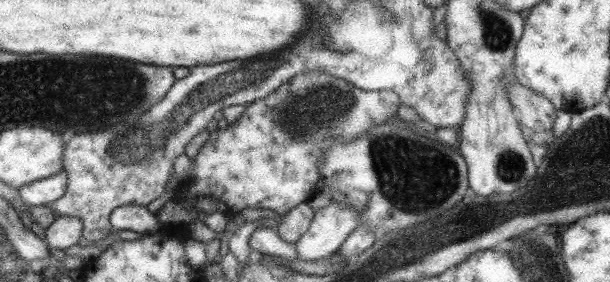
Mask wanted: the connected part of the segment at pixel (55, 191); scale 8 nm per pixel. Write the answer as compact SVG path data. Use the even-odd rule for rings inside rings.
M64 170L52 174L49 178L35 180L21 186L18 193L21 200L29 206L47 205L57 200L67 190L67 175Z

